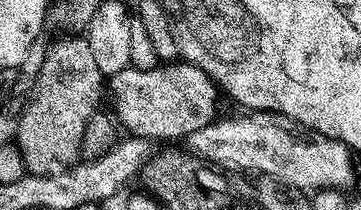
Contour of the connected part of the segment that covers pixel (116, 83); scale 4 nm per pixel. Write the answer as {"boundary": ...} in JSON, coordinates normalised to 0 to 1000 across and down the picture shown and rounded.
{"boundary":[[[474,290],[460,310],[429,314],[410,338],[393,338],[360,310],[341,310],[341,324],[321,348],[319,362],[305,362],[302,376],[302,471],[307,452],[307,490],[319,505],[313,524],[316,562],[324,571],[332,610],[343,629],[360,633],[366,648],[402,662],[410,671],[427,671],[427,662],[474,662],[463,671],[507,671],[515,667],[521,643],[532,643],[546,614],[568,614],[568,595],[579,595],[598,562],[601,533],[596,533],[596,452],[601,457],[601,419],[596,390],[571,357],[557,329],[546,329],[532,300],[510,300],[504,290]]]}

